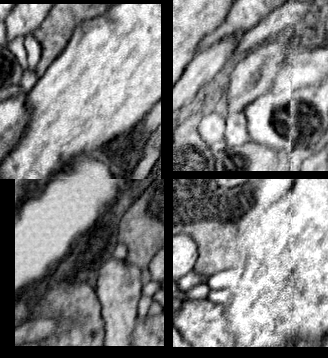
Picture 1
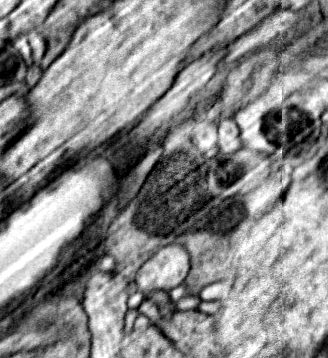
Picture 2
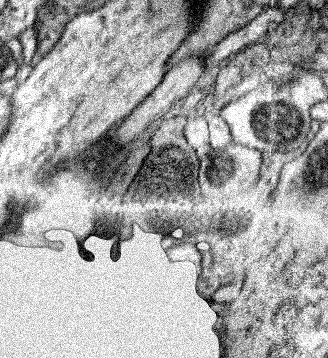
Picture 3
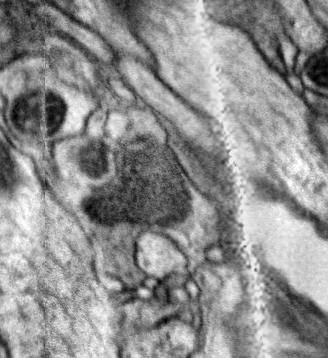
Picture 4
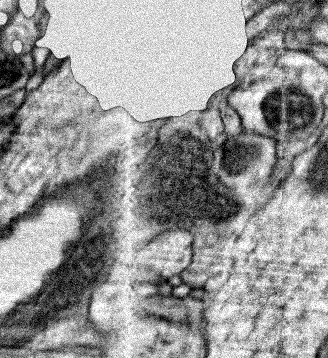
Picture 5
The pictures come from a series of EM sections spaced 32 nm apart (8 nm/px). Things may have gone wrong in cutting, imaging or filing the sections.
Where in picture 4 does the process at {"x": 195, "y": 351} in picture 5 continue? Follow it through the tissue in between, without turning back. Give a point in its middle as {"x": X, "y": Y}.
{"x": 145, "y": 357}

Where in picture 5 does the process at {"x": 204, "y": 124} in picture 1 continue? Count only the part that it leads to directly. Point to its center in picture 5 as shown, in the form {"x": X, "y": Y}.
{"x": 215, "y": 127}

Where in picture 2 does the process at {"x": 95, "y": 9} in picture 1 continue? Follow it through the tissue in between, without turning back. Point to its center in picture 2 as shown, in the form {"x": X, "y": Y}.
{"x": 79, "y": 0}

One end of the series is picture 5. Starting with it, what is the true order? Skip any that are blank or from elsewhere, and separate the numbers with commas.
5, 4, 3, 2, 1

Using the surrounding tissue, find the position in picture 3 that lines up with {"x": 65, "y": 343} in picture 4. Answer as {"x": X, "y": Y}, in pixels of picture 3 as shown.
{"x": 272, "y": 354}

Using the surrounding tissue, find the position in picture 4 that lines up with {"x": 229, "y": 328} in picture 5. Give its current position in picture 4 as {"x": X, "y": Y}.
{"x": 97, "y": 329}

